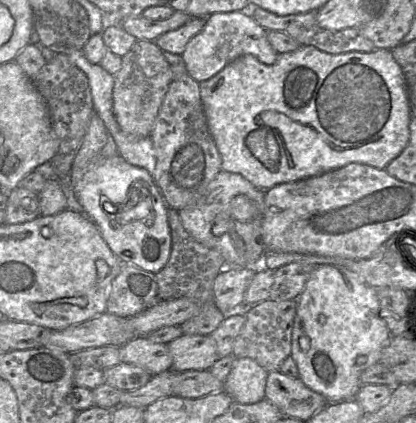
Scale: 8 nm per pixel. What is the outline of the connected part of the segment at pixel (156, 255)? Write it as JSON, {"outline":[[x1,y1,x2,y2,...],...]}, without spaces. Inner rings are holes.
{"outline":[[118,154,88,170,75,185,73,192,82,207,82,212,96,224,105,242,123,263,136,265,153,274,166,265,171,253,171,233,167,220,168,206,157,183,145,169,127,163],[130,186,133,189,133,195,138,193,138,201,133,208,124,206,129,201]]}

